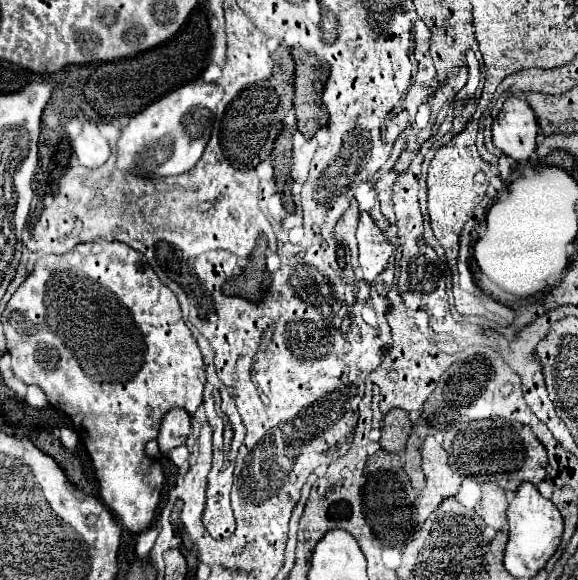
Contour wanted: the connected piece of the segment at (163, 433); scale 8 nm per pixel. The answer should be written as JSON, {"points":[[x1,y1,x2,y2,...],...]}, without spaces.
{"points":[[176,408,176,410,170,410,164,418,162,418,162,426,160,426,160,434,158,434,158,446,160,446,160,452,166,456,172,448,180,446,186,442,188,434,190,434,190,416]]}

